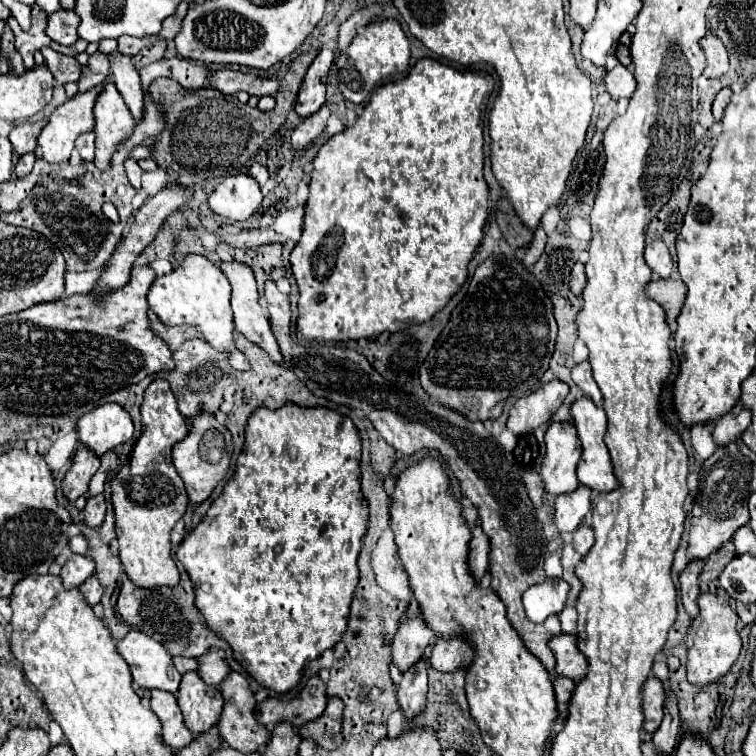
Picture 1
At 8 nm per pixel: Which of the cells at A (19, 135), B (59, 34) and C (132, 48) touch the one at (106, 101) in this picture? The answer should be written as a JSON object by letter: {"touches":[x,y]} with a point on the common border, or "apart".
{"A":"apart","B":"apart","C":"apart"}

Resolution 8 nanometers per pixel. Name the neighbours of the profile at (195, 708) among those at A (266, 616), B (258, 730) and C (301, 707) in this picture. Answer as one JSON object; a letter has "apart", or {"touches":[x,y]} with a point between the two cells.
{"A":"apart","B":{"touches":[222,706]},"C":"apart"}

